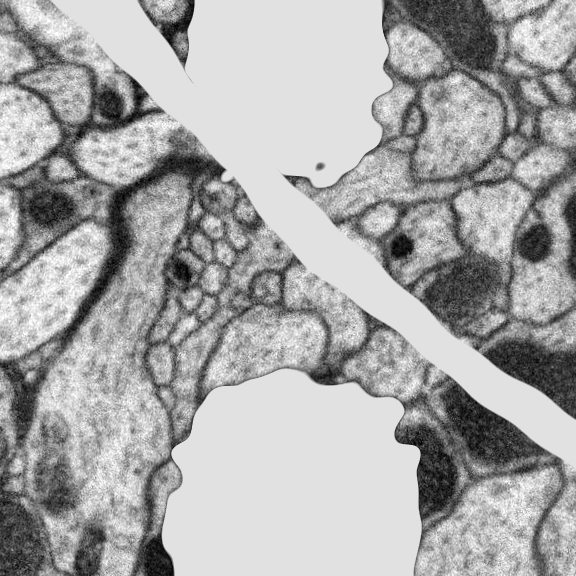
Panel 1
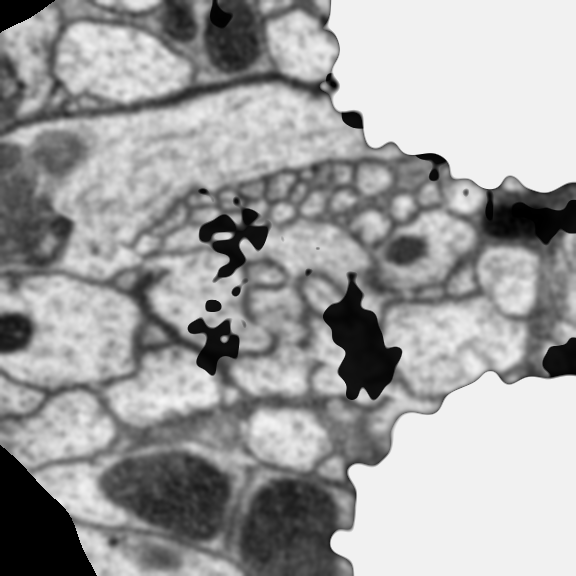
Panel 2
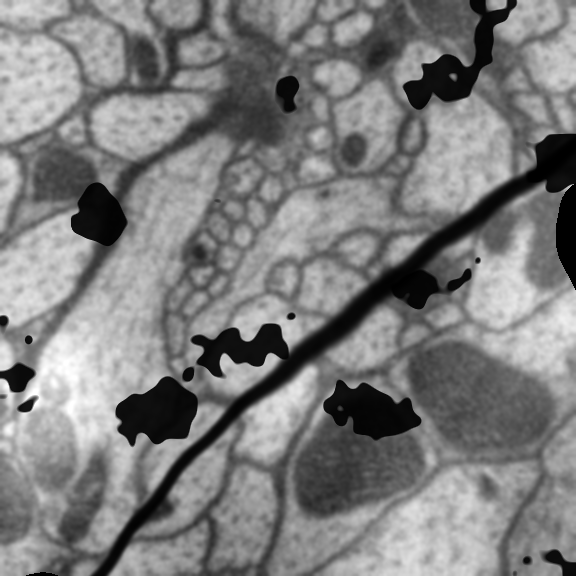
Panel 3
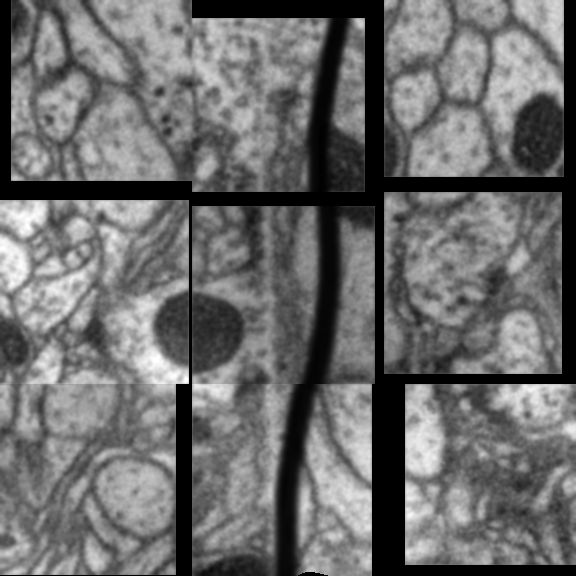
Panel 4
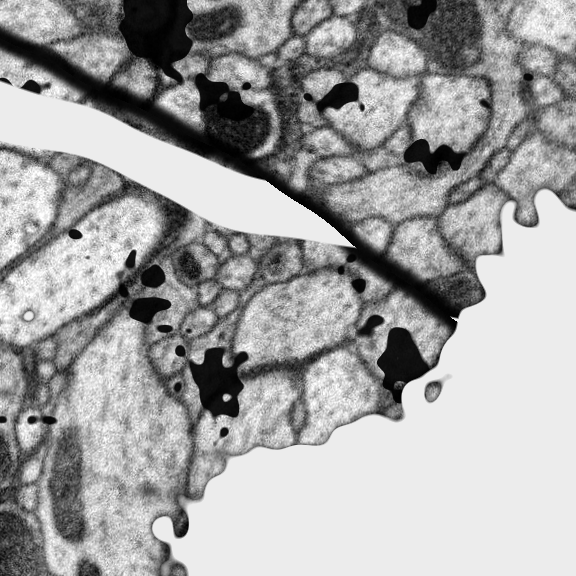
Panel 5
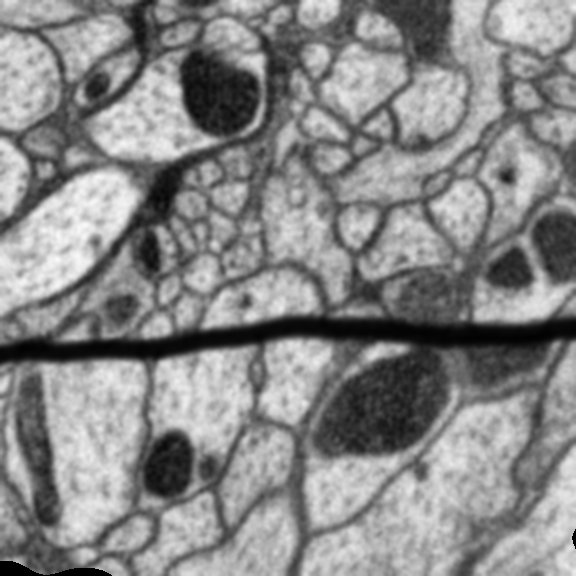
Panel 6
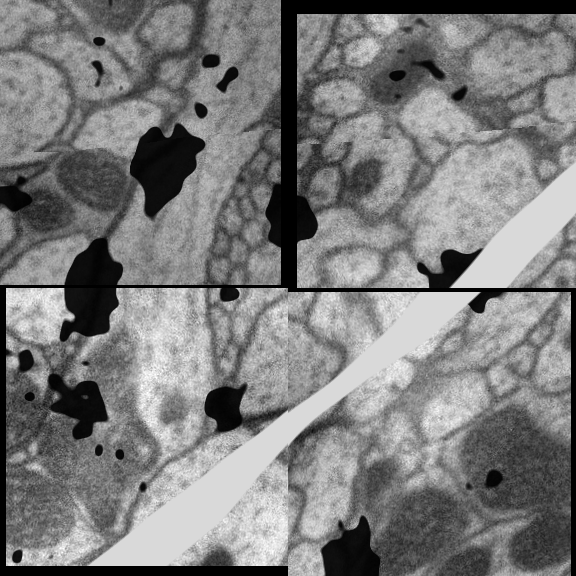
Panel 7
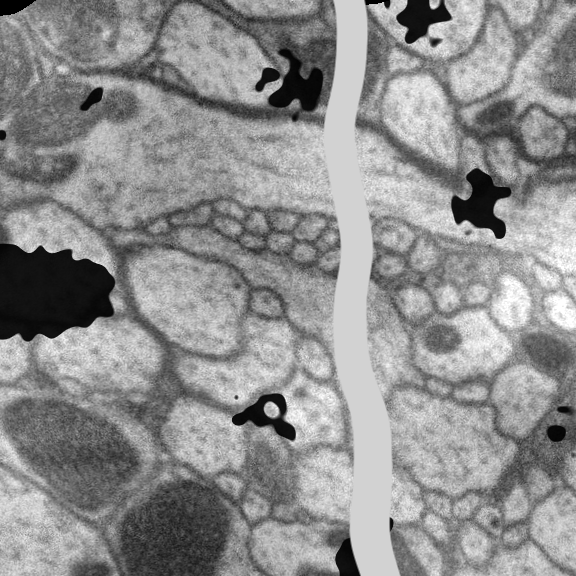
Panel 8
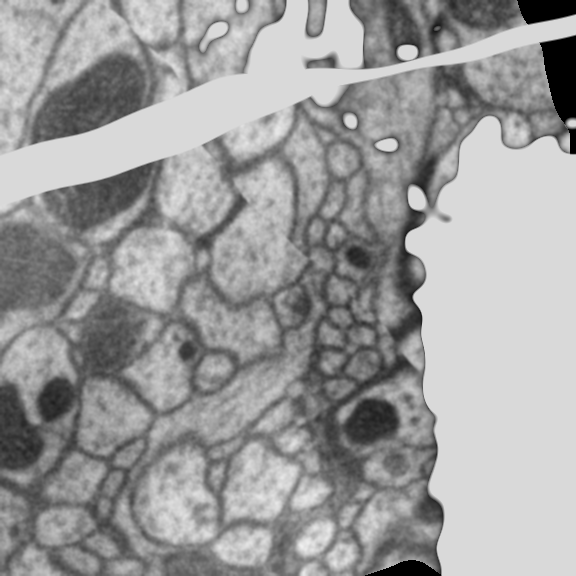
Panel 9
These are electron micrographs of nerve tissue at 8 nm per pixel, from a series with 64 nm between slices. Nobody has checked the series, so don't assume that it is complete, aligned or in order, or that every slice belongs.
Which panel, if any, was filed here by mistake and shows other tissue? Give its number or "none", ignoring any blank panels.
4

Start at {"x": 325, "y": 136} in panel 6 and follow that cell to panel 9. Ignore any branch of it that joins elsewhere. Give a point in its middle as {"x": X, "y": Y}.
{"x": 290, "y": 441}

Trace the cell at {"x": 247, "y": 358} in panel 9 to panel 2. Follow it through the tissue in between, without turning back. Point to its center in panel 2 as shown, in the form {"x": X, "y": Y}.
{"x": 277, "y": 316}

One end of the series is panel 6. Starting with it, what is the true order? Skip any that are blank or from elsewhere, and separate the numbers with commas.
6, 5, 9, 1, 3, 8, 2, 7

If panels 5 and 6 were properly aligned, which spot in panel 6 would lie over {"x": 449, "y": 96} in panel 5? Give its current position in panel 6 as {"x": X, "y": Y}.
{"x": 426, "y": 88}

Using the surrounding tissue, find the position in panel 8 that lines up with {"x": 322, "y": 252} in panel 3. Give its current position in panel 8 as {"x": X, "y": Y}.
{"x": 308, "y": 335}

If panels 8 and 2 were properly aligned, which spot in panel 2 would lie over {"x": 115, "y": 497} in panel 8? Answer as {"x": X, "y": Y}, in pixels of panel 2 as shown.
{"x": 234, "y": 521}

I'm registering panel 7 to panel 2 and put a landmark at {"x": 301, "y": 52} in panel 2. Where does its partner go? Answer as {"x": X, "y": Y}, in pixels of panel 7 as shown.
{"x": 124, "y": 136}

